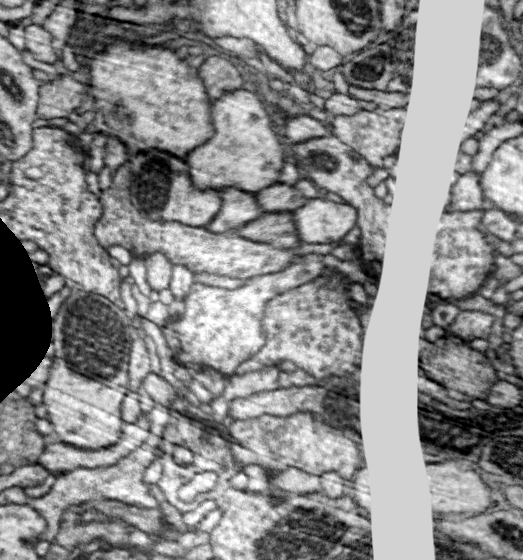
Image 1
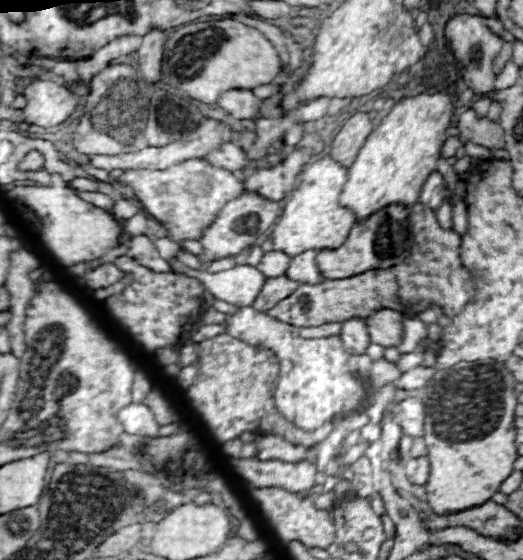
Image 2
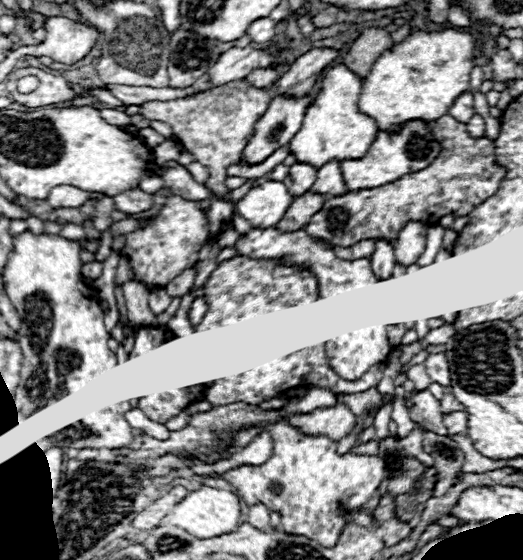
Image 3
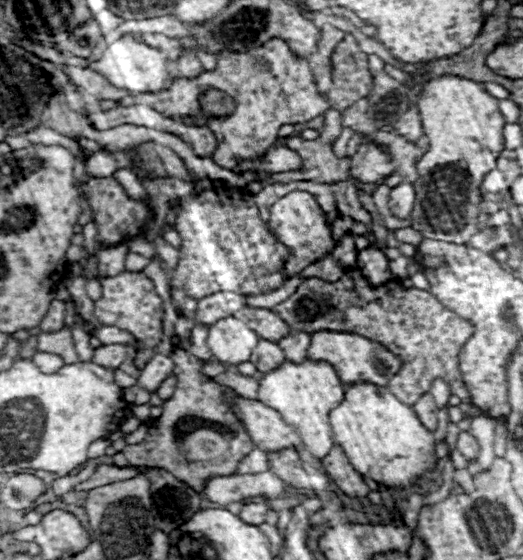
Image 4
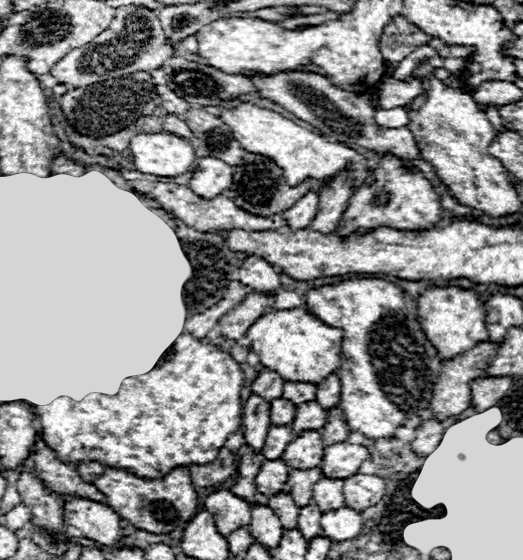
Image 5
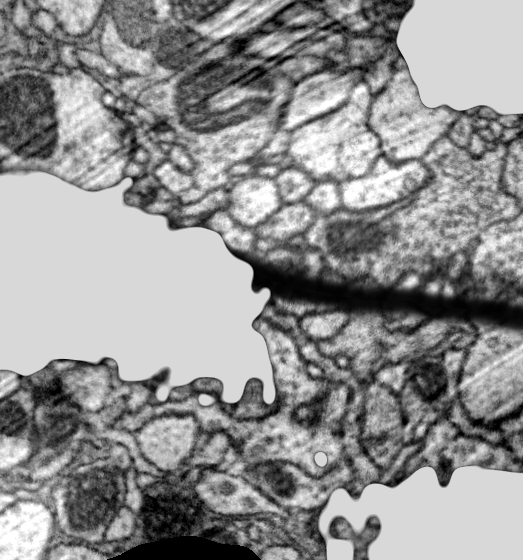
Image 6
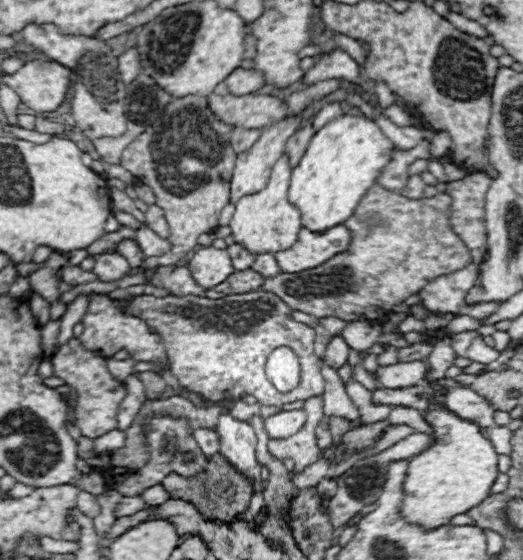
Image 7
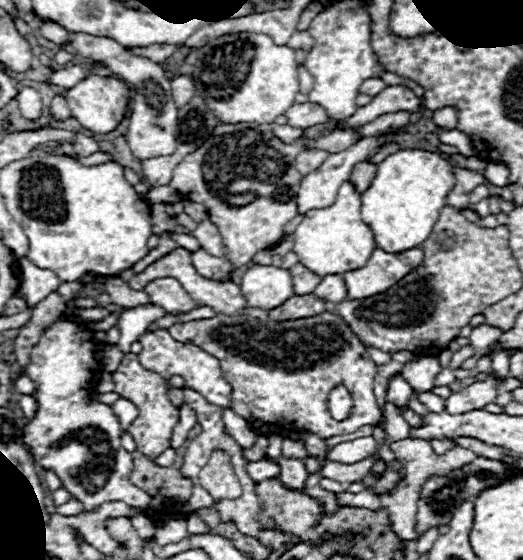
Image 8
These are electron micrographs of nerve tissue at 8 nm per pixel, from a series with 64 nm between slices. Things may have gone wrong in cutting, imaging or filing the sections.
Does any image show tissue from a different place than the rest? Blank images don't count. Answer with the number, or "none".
5

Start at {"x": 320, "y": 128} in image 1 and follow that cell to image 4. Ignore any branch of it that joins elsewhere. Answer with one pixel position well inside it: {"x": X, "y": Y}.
{"x": 299, "y": 473}

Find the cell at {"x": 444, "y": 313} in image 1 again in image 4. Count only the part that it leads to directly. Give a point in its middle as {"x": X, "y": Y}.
{"x": 134, "y": 261}

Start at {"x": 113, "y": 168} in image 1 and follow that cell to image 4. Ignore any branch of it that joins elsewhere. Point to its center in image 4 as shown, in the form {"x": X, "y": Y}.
{"x": 428, "y": 411}

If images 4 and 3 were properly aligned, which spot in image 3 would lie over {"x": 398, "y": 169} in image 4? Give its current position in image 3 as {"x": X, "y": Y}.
{"x": 440, "y": 392}

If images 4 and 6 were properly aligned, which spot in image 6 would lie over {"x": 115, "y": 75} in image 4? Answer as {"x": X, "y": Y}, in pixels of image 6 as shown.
{"x": 151, "y": 425}

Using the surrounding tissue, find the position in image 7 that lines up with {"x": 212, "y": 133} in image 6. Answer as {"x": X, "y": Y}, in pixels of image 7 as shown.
{"x": 181, "y": 199}

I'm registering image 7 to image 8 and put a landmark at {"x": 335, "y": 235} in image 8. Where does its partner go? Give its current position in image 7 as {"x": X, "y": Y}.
{"x": 264, "y": 221}

